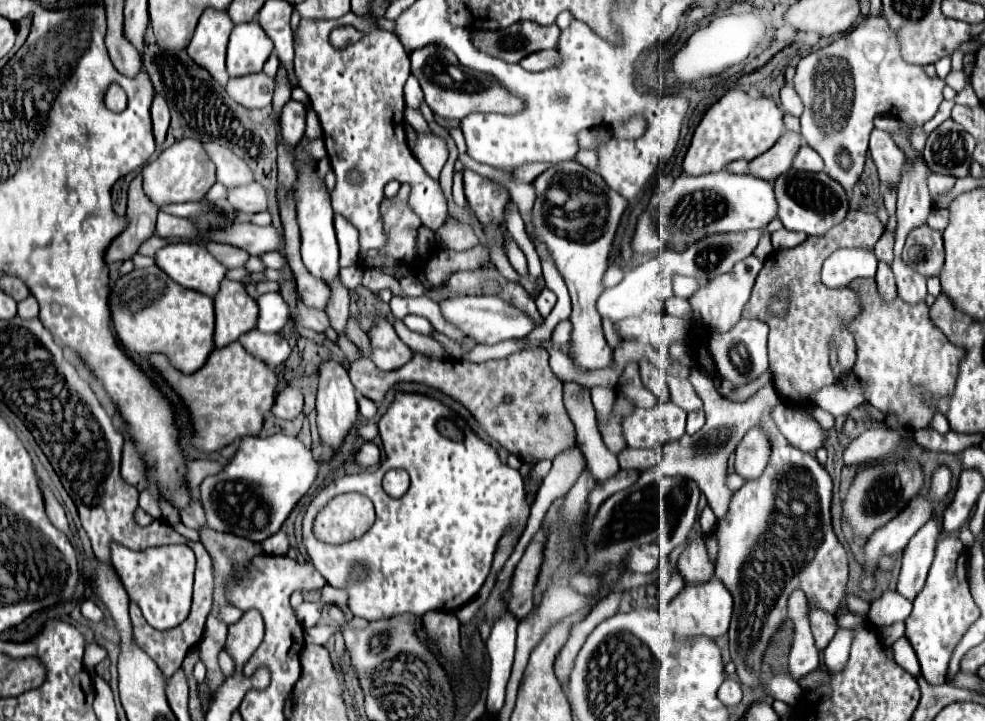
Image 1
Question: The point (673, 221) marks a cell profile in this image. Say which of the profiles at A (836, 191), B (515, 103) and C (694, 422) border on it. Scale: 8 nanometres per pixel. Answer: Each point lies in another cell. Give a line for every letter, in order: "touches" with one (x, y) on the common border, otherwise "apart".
A: touches (776, 199)
B: apart
C: apart

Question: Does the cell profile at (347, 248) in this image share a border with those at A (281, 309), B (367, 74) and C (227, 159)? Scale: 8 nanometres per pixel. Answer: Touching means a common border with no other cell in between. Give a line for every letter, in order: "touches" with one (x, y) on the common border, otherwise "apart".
A: apart
B: touches (358, 232)
C: apart

